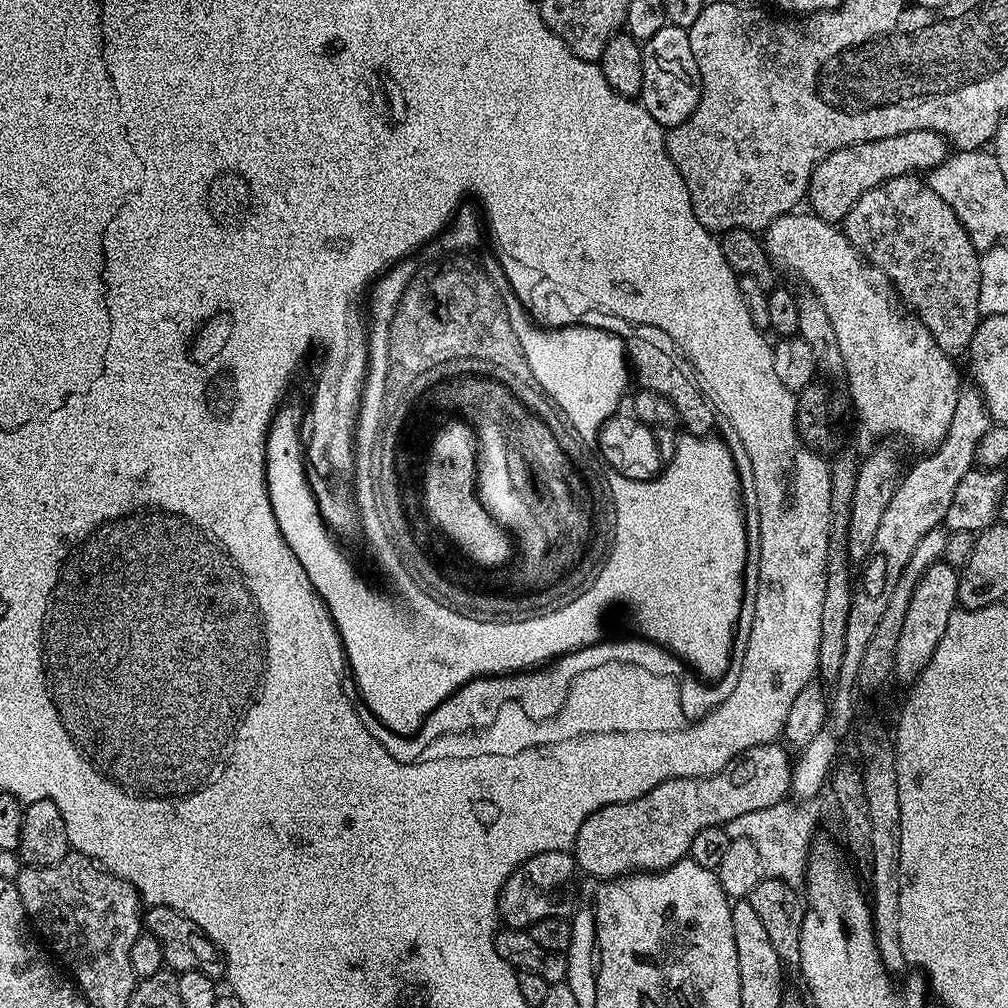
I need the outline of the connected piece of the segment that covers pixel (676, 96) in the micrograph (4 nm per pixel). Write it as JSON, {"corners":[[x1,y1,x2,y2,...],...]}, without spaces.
{"corners":[[667,23,662,30,658,30,658,34,654,34,654,38,643,41,642,51,644,57,642,58,642,90,638,97,639,103,644,105,650,118,654,118,654,122,658,122,665,130,686,122,686,118,694,114,700,101,698,62,694,58,694,50,690,50,688,30,679,28,677,24]]}

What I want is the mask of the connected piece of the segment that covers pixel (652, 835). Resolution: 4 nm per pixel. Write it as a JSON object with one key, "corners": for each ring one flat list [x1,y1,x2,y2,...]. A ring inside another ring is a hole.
{"corners":[[783,743,754,746,713,776,676,778,654,786,642,798,618,802,590,814,574,845,576,867,600,880,633,872,662,872,688,856,698,830,725,826,732,818,774,806,789,795,793,757]]}

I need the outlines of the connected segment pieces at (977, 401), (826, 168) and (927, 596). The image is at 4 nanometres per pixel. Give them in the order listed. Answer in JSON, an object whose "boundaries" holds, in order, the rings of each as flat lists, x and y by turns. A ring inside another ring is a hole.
{"boundaries":[[[963,389,955,406,954,417,946,436,930,453,918,461,903,475,896,487,895,494,882,516,878,533,875,535,875,549,870,565,876,571,869,576,872,584,887,585,892,575,899,575,910,560,910,555,930,530,939,527,953,504,954,492,965,474,975,465,975,454,979,440,990,427,987,405,977,389],[878,570,881,570,878,571]],[[910,130,906,134,894,134,894,138,878,138,865,144,855,144,849,148,830,154,814,170,806,197,811,215,822,218,828,224,839,225,849,210,866,194,866,190,876,188,899,176,927,174,947,160,950,144,939,132,930,130]],[[943,562,930,566,930,570,922,574,921,580,912,592,906,618,902,622,902,634,898,634,894,663,895,679,915,681,920,671,932,661,934,650,938,642,942,642,942,634,946,634,946,626,958,607,956,594,959,581,959,571]]]}

